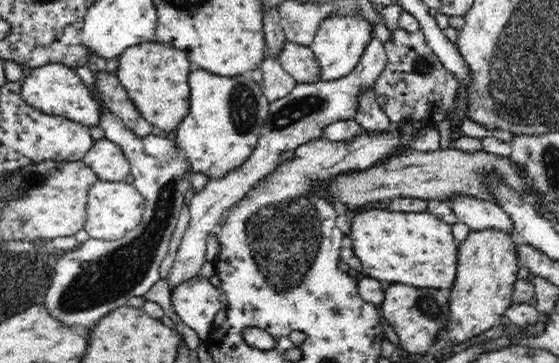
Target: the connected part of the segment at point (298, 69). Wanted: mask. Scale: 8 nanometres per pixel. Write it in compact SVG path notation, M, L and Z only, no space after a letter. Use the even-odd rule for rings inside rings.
M286 40L279 62L296 83L316 84L321 80L321 69L310 47Z

